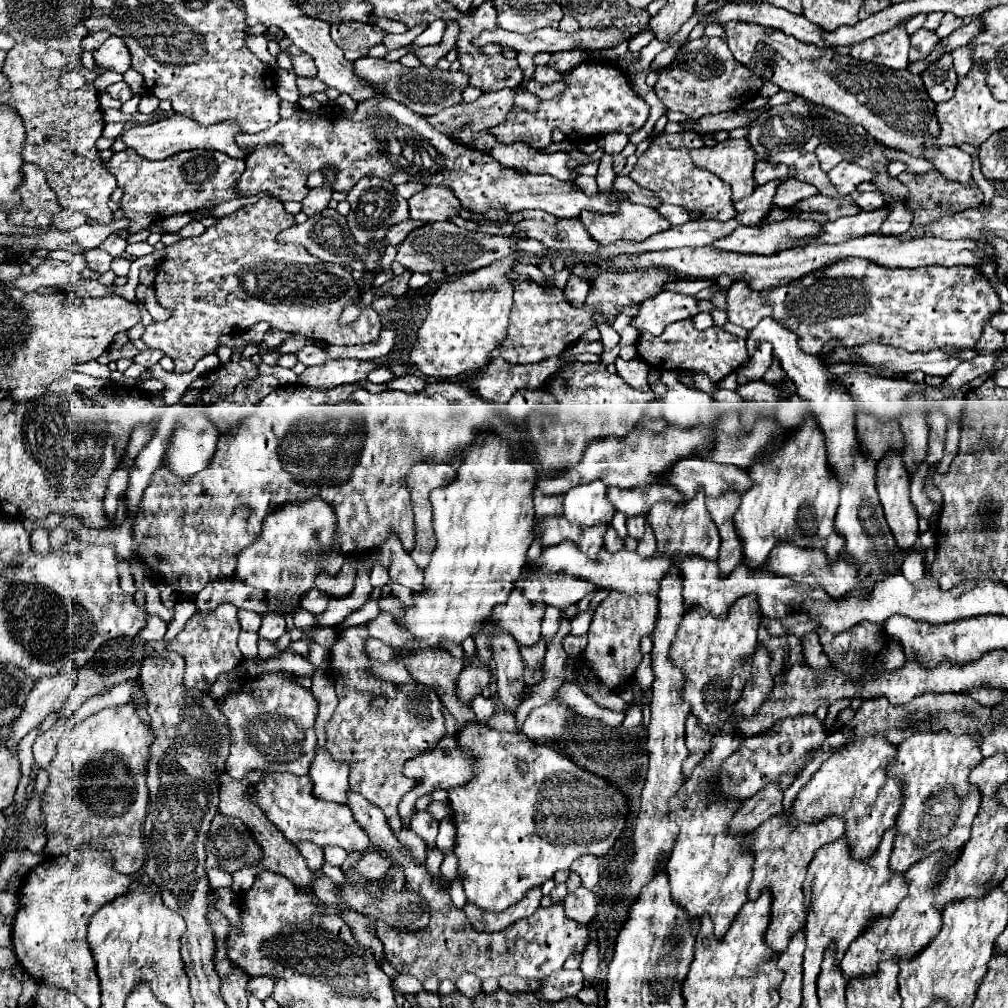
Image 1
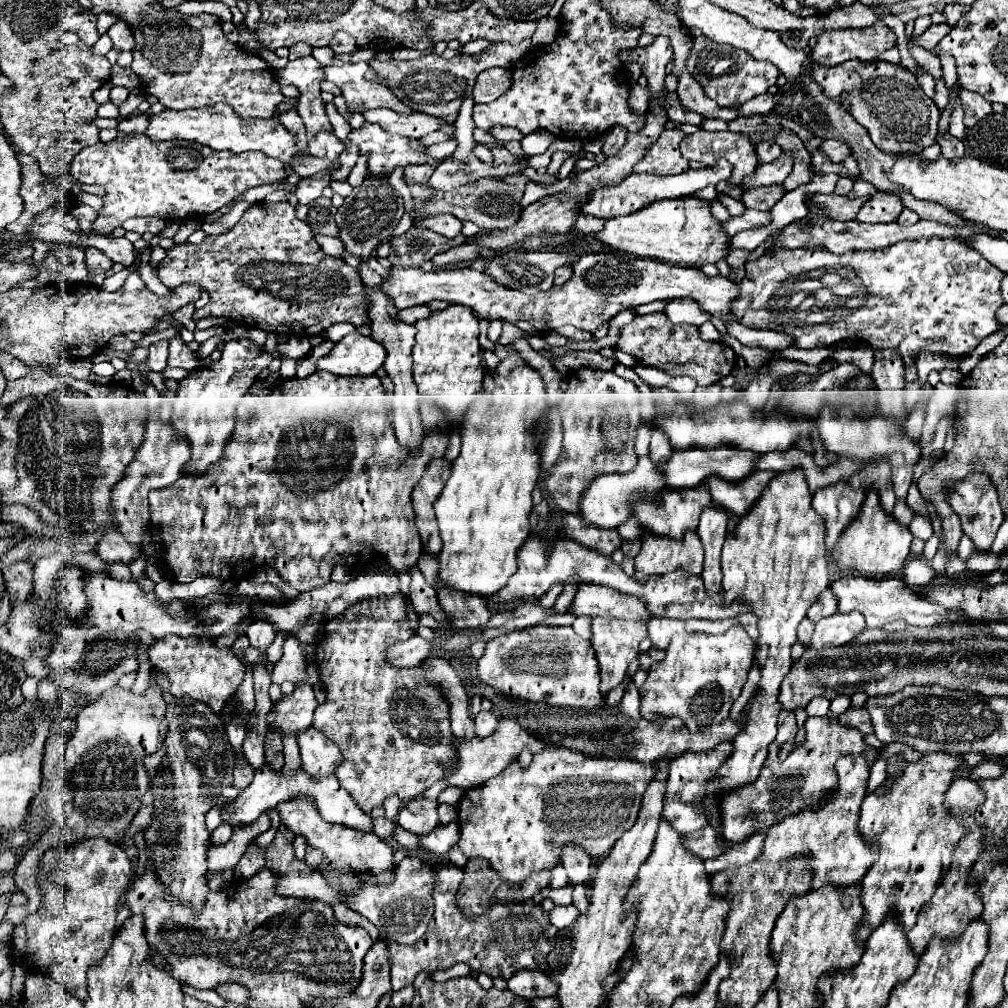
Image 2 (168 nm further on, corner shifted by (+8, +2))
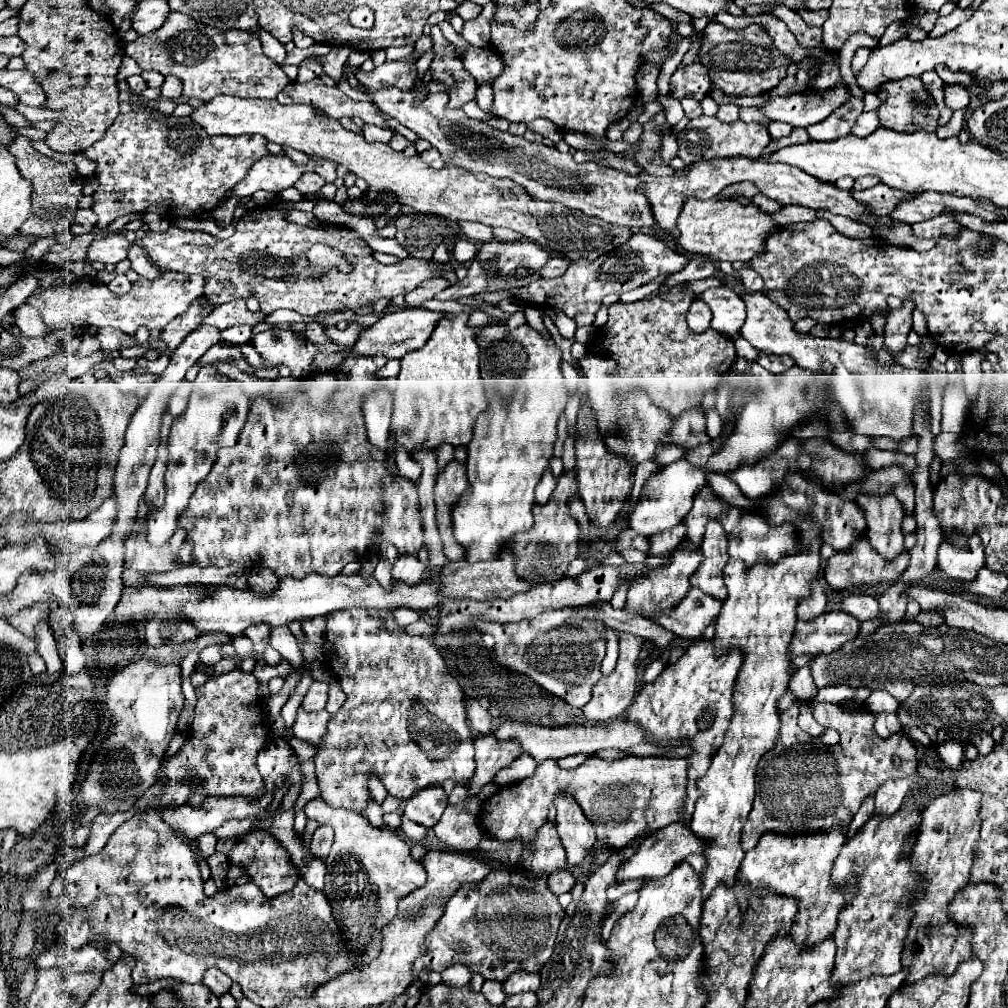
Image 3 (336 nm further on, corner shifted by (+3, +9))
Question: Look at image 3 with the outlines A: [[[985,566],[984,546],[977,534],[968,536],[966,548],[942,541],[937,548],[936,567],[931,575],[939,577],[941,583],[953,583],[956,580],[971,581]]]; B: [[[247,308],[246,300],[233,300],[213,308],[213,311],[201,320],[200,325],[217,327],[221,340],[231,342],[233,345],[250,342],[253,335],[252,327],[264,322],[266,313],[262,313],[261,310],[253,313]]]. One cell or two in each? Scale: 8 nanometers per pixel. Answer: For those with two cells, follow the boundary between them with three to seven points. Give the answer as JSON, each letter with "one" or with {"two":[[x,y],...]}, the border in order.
{"A":"one","B":{"two":[[251,328],[247,324],[237,324],[220,331]]}}

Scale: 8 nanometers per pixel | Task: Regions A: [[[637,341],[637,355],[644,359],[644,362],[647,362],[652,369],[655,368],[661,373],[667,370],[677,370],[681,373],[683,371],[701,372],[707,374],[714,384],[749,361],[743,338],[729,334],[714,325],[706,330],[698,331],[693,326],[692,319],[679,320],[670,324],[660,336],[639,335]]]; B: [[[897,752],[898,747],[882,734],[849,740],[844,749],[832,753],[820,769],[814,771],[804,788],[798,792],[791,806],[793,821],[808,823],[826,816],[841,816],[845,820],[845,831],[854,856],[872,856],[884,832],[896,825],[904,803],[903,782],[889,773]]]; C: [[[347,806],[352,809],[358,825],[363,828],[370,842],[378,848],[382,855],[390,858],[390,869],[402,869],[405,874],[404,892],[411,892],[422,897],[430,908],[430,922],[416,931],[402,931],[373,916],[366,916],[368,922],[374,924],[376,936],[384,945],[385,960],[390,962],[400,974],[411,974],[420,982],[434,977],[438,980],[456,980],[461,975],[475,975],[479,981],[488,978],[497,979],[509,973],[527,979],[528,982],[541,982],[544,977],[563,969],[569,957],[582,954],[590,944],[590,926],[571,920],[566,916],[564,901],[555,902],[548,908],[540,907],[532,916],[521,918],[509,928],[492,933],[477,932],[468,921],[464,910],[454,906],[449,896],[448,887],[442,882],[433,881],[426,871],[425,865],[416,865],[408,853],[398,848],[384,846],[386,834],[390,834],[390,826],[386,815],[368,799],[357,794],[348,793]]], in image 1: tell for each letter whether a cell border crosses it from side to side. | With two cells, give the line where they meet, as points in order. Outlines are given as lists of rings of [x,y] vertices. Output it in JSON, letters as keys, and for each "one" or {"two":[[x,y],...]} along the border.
{"A":"one","B":"one","C":"one"}

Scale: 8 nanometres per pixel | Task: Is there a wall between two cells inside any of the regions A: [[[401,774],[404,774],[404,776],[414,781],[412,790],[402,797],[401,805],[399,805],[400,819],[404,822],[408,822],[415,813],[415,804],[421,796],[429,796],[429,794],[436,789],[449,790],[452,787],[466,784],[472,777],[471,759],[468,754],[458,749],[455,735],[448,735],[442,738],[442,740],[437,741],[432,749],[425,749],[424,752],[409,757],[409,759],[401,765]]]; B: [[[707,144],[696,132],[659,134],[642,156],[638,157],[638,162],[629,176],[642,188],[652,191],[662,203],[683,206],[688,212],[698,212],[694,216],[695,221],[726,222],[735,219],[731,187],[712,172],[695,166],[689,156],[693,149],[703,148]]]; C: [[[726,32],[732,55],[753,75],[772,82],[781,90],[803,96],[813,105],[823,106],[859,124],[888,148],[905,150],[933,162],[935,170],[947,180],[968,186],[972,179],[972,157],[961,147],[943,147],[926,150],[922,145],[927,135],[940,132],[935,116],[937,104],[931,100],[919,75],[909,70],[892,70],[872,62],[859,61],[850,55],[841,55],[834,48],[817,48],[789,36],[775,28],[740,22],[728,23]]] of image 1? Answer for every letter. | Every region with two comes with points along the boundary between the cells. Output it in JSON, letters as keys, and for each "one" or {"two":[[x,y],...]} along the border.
{"A":"one","B":"one","C":"one"}

